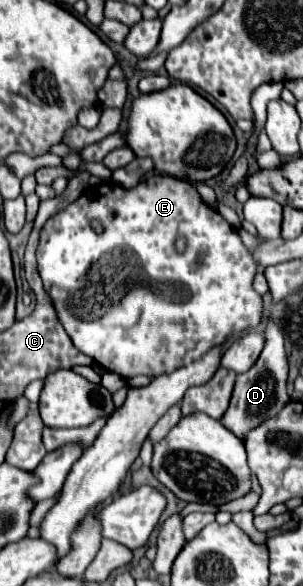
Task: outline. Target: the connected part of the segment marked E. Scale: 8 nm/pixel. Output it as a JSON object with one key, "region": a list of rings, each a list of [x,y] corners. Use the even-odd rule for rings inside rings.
{"region":[[[153,175],[153,177],[141,179],[131,189],[125,189],[125,187],[121,187],[117,183],[99,183],[95,187],[89,187],[87,191],[83,191],[77,201],[69,203],[63,211],[53,215],[45,223],[45,227],[41,229],[41,241],[39,241],[39,247],[37,247],[37,265],[39,265],[39,275],[43,279],[43,287],[47,289],[49,297],[53,299],[53,307],[57,311],[57,317],[63,323],[65,331],[69,333],[73,345],[79,351],[93,357],[97,365],[101,365],[103,369],[107,369],[111,373],[117,373],[123,379],[131,379],[135,375],[147,375],[147,377],[153,379],[153,377],[171,373],[171,371],[175,371],[175,369],[179,369],[183,365],[189,365],[189,363],[197,361],[211,347],[225,345],[225,341],[231,335],[247,331],[247,329],[255,329],[261,323],[261,317],[263,317],[263,299],[253,289],[253,277],[255,277],[255,267],[257,265],[253,261],[253,255],[241,243],[241,237],[239,237],[237,229],[233,229],[215,209],[211,209],[209,205],[203,203],[203,199],[197,193],[195,185],[191,185],[187,181],[181,181],[177,177],[169,177],[169,175]],[[93,219],[97,219],[103,225],[101,233],[97,233],[91,227]],[[179,237],[185,239],[183,253],[179,253],[175,249],[175,241]]]}

